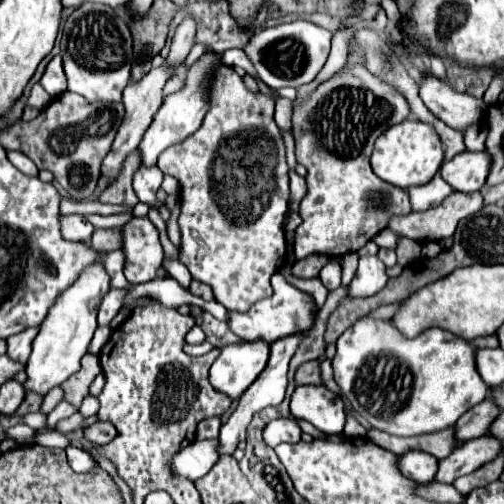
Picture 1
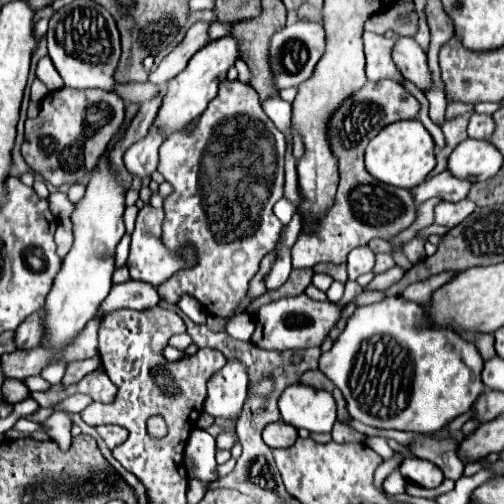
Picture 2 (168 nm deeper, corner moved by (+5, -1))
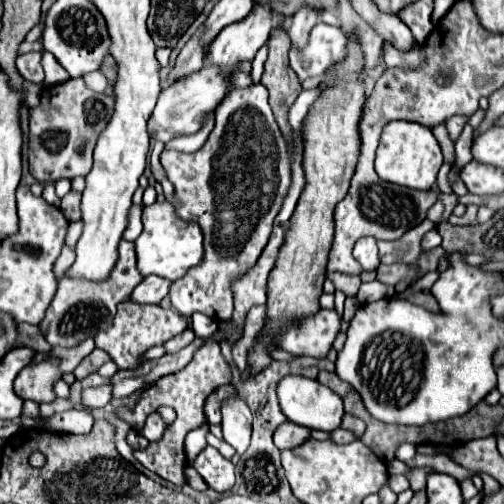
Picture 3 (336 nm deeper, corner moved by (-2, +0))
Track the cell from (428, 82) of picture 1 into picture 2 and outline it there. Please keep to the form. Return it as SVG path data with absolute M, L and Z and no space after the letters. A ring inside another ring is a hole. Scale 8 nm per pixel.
M400 37L396 41L396 51L392 53L396 59L396 65L400 67L404 79L412 81L422 93L426 93L432 87L432 75L428 69L426 53L412 37Z

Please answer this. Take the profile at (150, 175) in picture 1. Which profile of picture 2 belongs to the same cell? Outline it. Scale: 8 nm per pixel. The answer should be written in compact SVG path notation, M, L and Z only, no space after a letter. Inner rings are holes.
M148 133L142 141L134 143L124 153L124 165L126 169L136 175L138 179L150 177L158 167L158 147L162 145L164 137L156 133Z

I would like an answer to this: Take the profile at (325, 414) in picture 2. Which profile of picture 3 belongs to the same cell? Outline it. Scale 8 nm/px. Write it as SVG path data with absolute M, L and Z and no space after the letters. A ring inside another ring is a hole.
M285 376L283 382L277 384L277 400L281 412L287 416L289 422L295 422L309 430L325 430L325 432L333 432L335 428L341 426L343 400L333 390L319 384L317 380L305 376Z

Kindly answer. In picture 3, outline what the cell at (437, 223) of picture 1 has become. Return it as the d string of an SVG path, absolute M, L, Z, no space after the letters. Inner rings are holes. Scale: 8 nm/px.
M475 204L467 206L467 212L465 212L465 216L461 216L461 218L457 218L457 216L453 216L453 214L451 214L449 222L451 222L451 224L465 224L465 226L477 226L477 224L479 224L479 222L477 222L477 206L475 206Z

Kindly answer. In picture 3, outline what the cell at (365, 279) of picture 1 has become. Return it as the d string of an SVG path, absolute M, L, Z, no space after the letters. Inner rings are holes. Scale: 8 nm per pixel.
M371 236L359 238L353 248L355 260L363 266L363 270L377 270L379 266L379 254L377 254L377 240Z

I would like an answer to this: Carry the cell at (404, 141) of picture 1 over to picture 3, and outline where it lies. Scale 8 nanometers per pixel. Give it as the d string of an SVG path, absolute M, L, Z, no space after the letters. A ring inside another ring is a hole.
M407 120L389 122L385 126L377 148L377 156L375 156L375 172L379 174L381 180L387 180L397 186L405 186L405 188L431 190L441 164L443 164L443 154L429 128Z

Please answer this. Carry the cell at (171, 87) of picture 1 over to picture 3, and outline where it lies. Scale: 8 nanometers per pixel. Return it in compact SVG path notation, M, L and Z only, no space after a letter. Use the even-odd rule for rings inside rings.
M89 72L83 76L83 80L85 80L87 88L91 88L95 92L105 92L105 88L107 88L107 78L101 72Z

